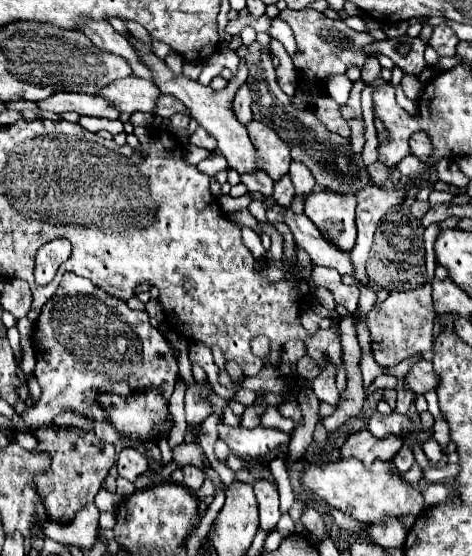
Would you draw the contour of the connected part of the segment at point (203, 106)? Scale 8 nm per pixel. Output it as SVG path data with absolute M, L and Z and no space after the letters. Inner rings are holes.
M131 38L131 44L135 46L135 50L141 54L141 60L155 72L153 78L155 78L155 84L159 86L159 90L163 94L171 94L175 98L179 98L189 110L191 110L191 116L199 122L199 126L203 126L219 144L219 152L227 158L227 162L241 162L241 174L245 172L255 172L259 170L259 154L245 130L245 126L235 118L233 110L231 110L231 102L233 102L233 96L239 87L247 81L249 70L246 63L243 60L240 60L238 66L238 72L234 78L228 82L227 86L223 90L213 90L209 86L201 86L199 82L191 80L191 78L185 78L183 74L181 76L173 76L171 70L165 66L165 62L161 58L157 58L149 46L141 44L139 40Z

